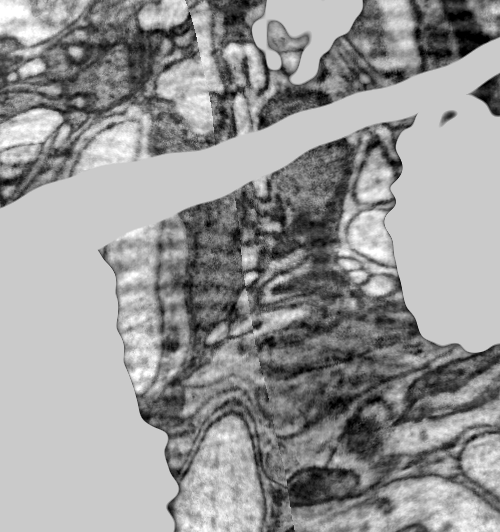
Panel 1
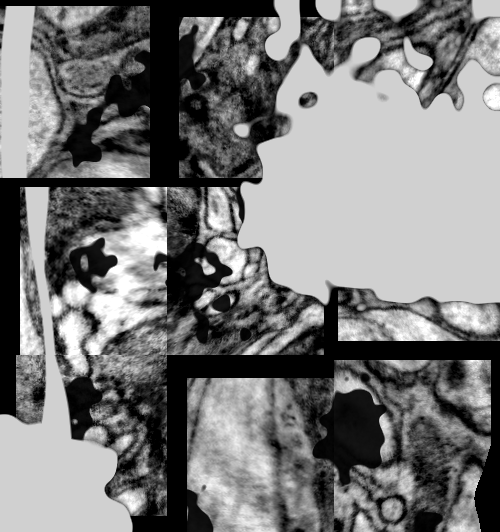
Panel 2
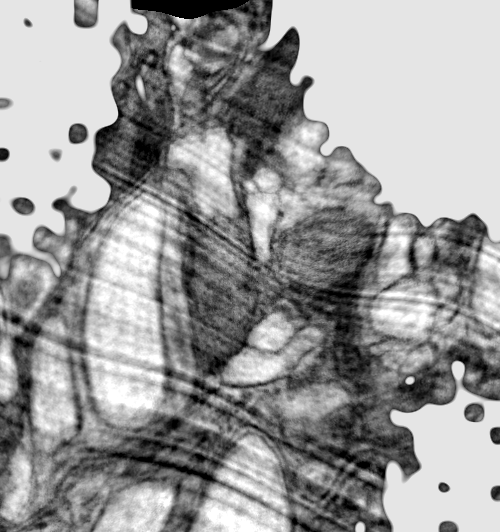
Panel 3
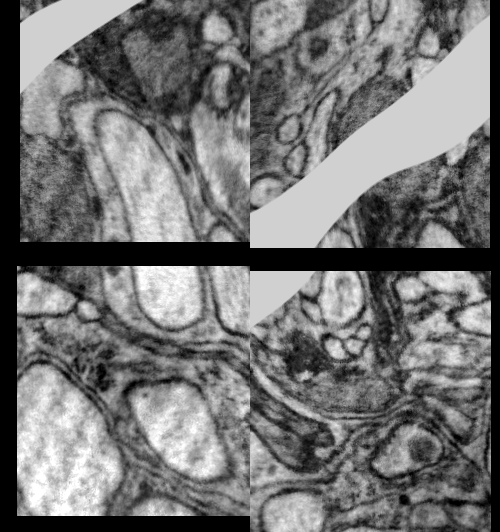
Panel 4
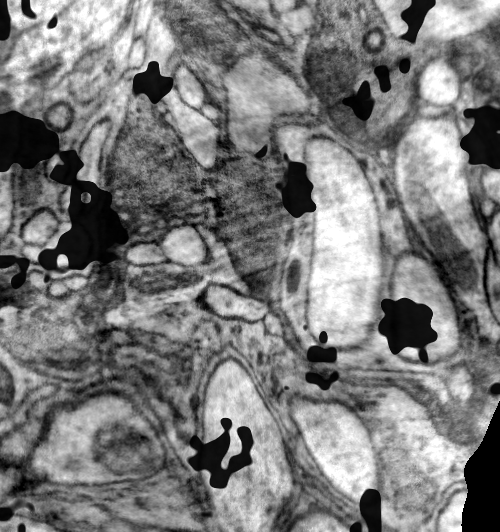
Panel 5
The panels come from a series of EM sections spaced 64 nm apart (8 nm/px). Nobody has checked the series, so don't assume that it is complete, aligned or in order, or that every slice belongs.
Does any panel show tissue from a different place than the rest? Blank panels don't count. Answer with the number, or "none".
none

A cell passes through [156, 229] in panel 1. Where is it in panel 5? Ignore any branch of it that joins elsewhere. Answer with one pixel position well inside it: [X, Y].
[344, 231]

